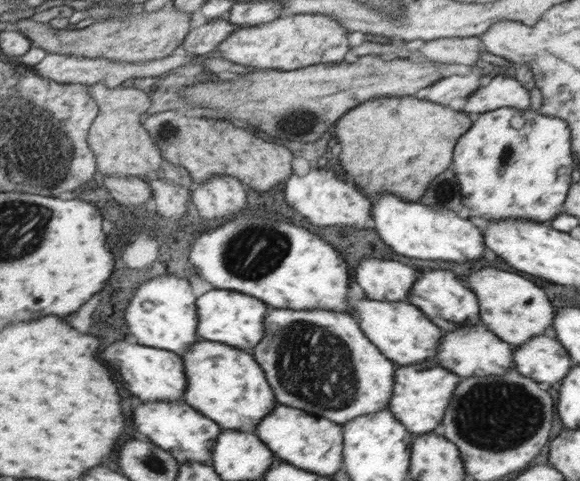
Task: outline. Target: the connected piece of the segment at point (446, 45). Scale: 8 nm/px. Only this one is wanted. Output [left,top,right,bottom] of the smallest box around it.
[421,37,481,66]

